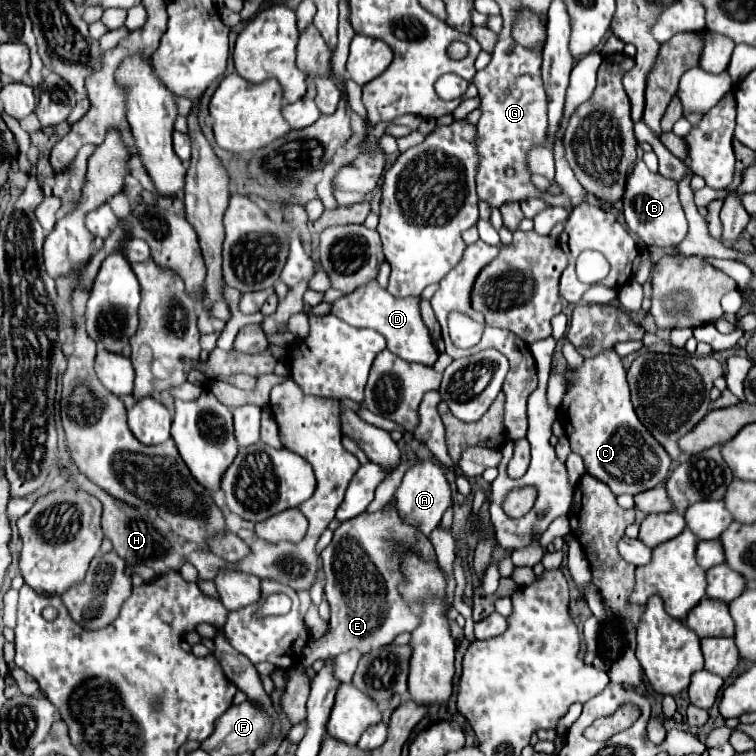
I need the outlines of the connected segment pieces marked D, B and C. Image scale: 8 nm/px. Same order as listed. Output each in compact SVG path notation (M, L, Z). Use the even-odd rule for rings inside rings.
M374 280L366 286L360 286L352 294L346 294L344 298L336 300L332 304L332 314L342 318L344 322L348 322L350 326L372 328L372 330L380 332L388 342L388 350L408 362L432 366L438 358L438 350L434 350L428 328L424 326L422 316L420 316L420 298L414 298L414 296L394 298L388 290L380 288L378 282Z
M638 160L628 176L626 192L624 192L624 218L628 228L646 244L660 248L674 248L686 236L686 216L682 204L678 200L678 184L660 176L658 172L650 172L644 160Z
M606 350L594 358L586 358L580 368L570 368L564 374L568 382L568 392L558 408L558 420L564 426L564 432L566 432L566 438L570 440L572 450L582 456L586 472L596 480L604 482L616 496L638 494L642 490L660 486L668 476L672 460L668 452L646 430L646 426L638 420L634 406L630 402L630 388L626 382L626 370L622 366L620 356L614 350Z

